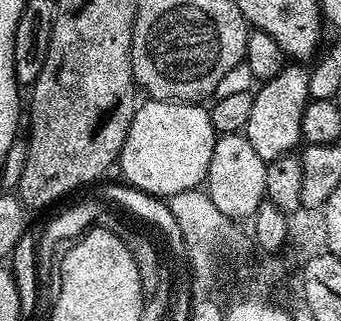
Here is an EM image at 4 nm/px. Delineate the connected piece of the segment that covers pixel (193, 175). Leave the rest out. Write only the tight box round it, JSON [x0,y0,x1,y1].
[118,100,218,200]

